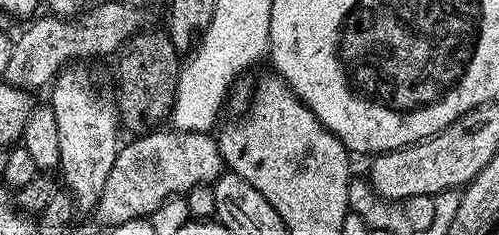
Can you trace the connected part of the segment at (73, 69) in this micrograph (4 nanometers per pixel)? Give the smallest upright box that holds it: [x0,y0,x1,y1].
[51,64,119,212]

